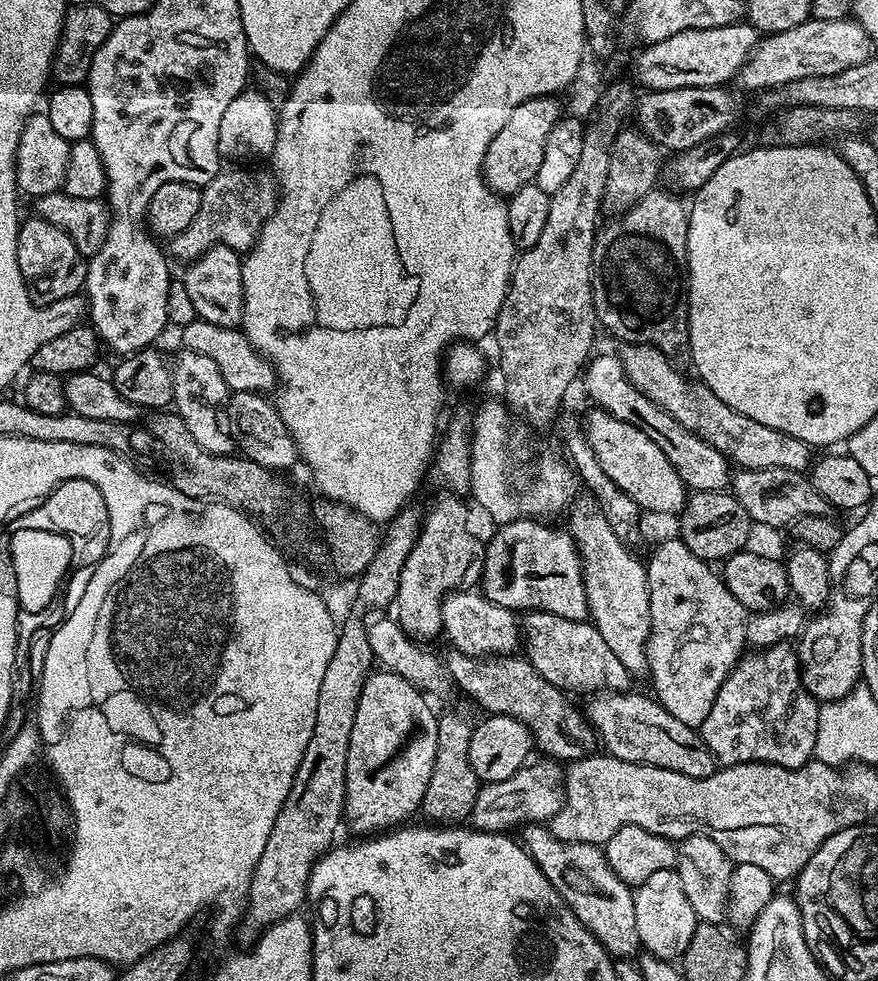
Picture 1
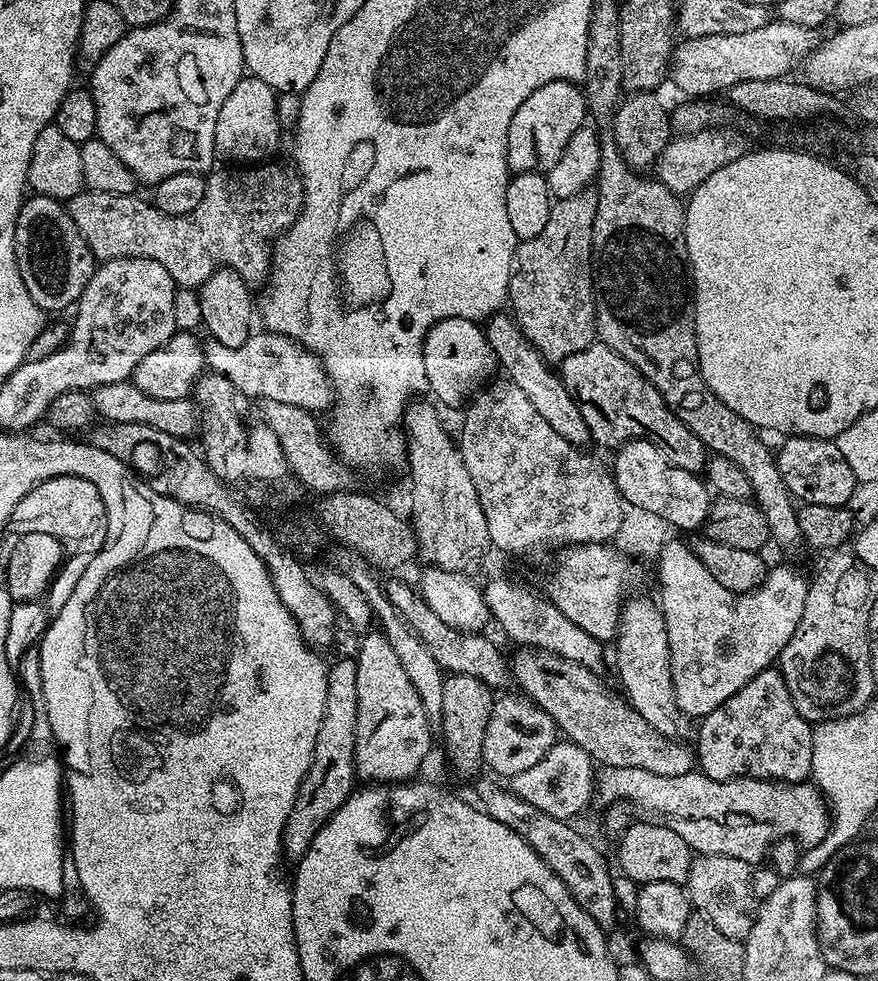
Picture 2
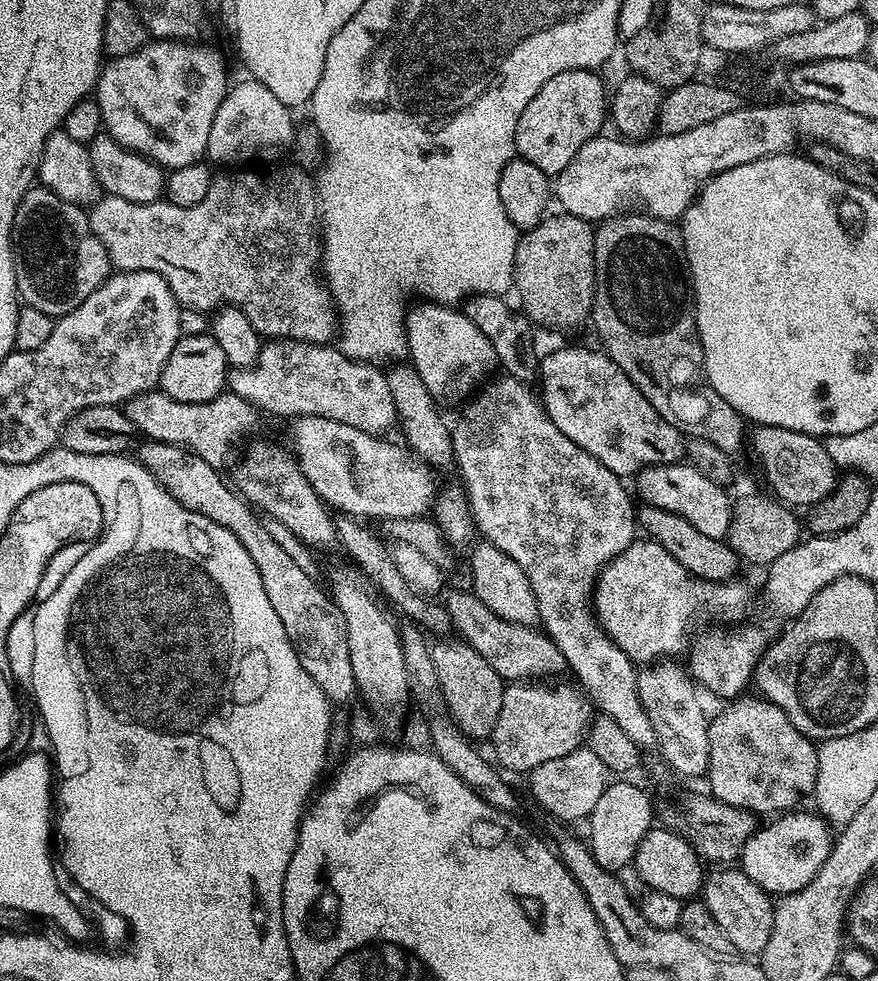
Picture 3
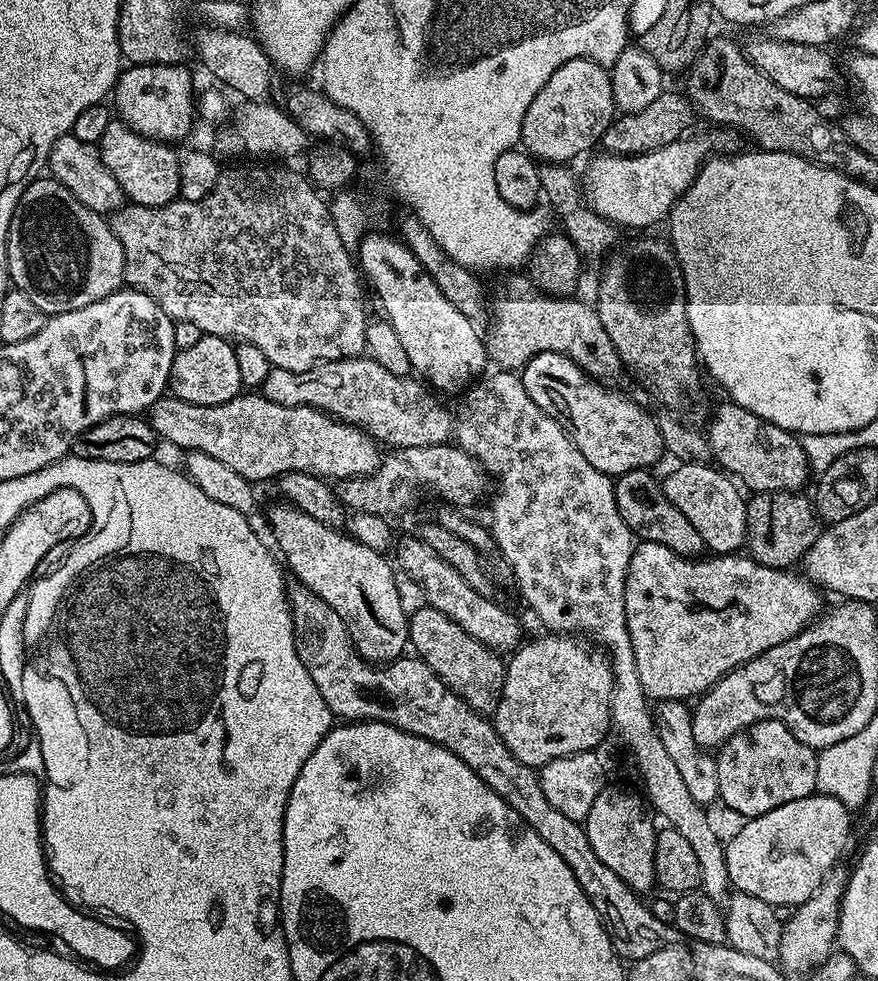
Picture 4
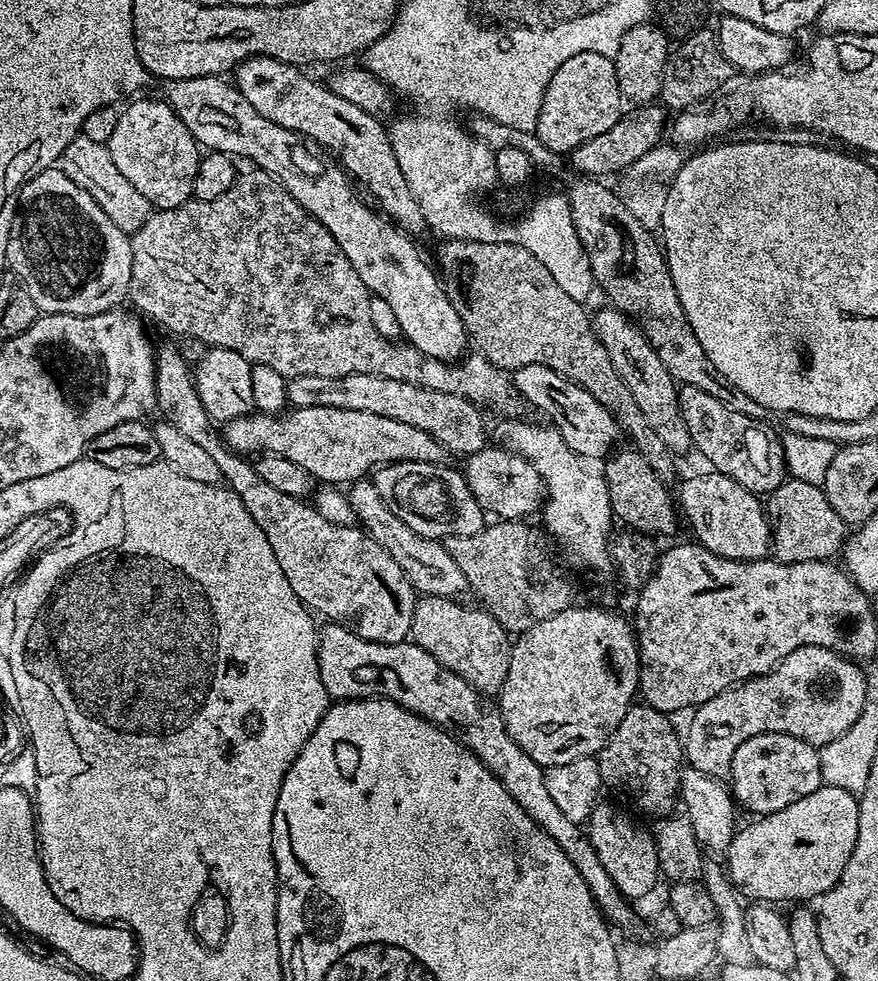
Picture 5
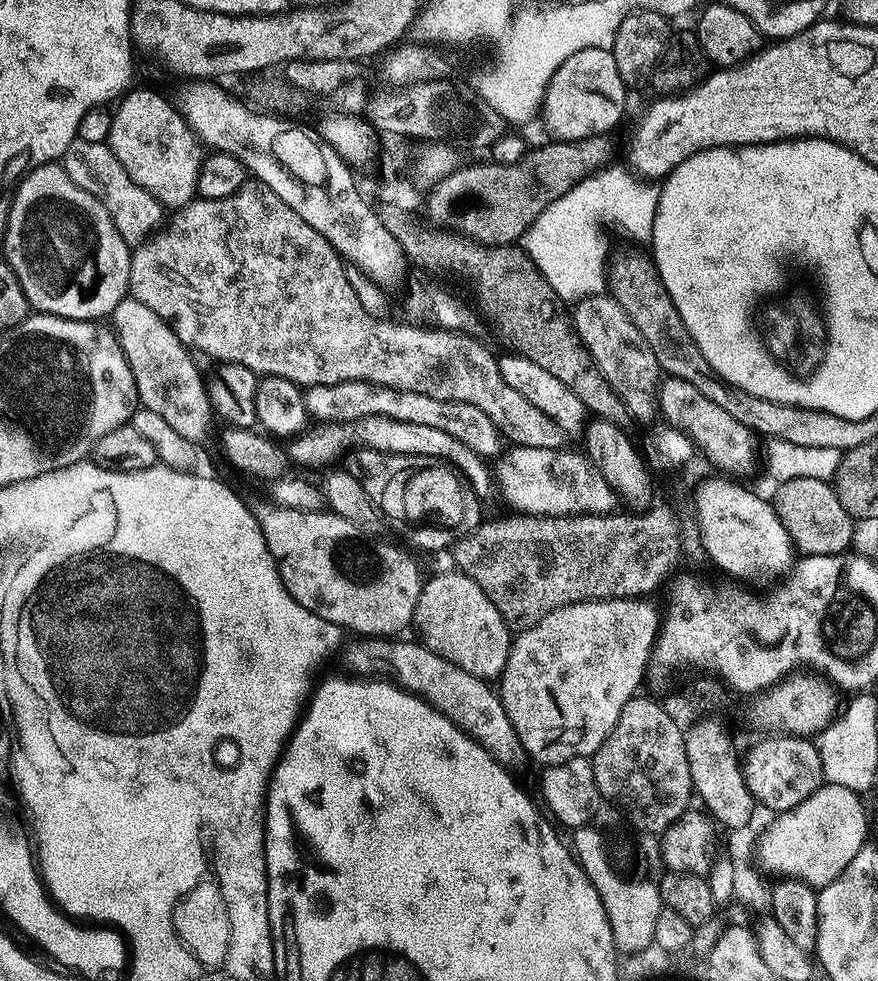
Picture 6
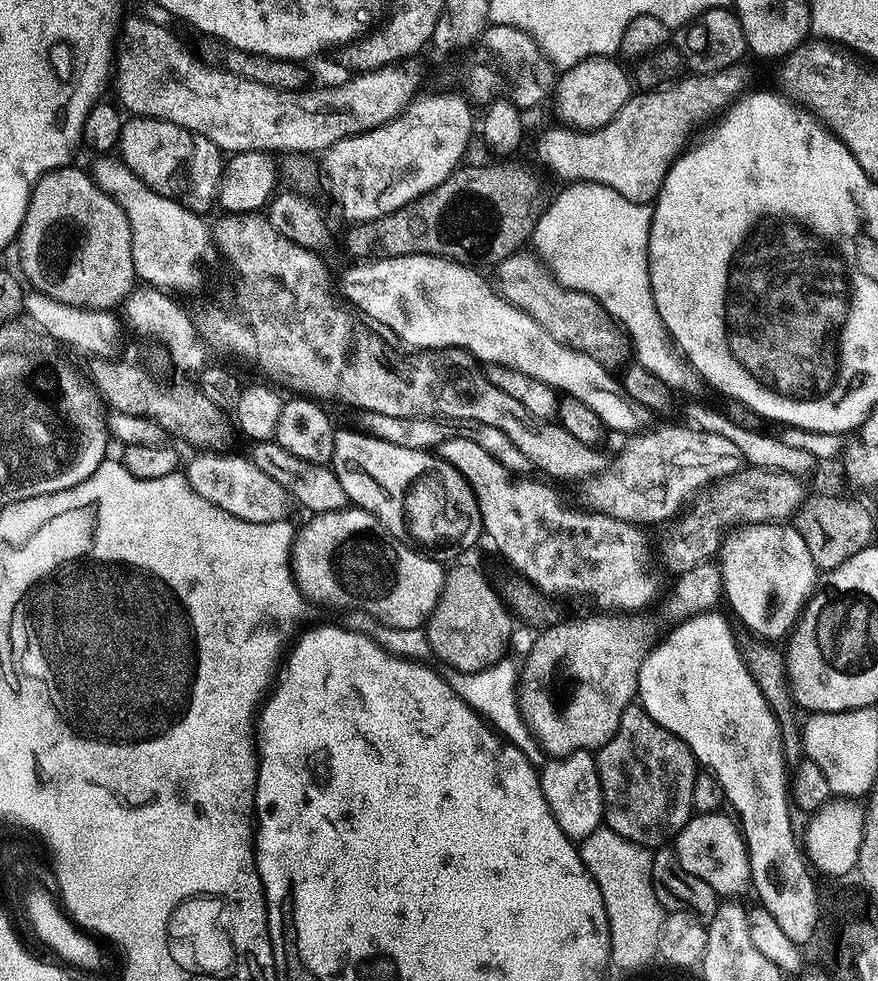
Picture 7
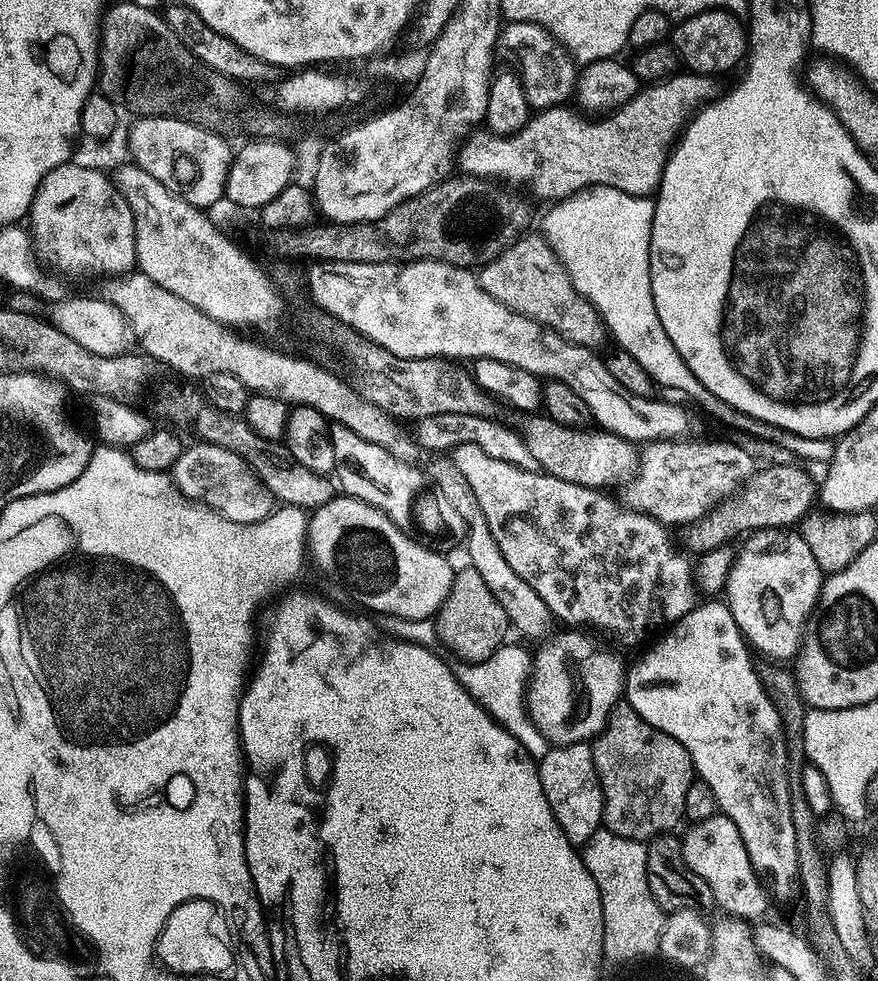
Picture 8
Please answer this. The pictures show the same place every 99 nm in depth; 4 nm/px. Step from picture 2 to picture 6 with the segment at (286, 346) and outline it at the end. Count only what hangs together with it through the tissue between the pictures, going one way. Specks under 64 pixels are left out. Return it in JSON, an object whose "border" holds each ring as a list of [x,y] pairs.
{"border":[[[344,382],[330,386],[314,386],[304,392],[304,401],[309,417],[313,421],[325,424],[354,424],[362,418],[385,416],[402,422],[419,422],[422,426],[435,426],[446,430],[453,438],[458,438],[470,450],[485,458],[496,458],[505,451],[506,444],[500,431],[478,410],[476,406],[460,402],[446,402],[438,398],[426,398],[426,394],[413,392],[395,392],[392,388],[378,388],[366,382]]]}

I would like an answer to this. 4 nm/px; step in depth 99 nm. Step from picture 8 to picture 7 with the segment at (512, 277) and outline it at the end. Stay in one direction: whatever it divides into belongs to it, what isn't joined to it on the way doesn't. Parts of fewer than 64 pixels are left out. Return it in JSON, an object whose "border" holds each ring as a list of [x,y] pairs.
{"border":[[[518,251],[495,265],[495,283],[500,295],[518,306],[518,310],[530,314],[530,318],[534,318],[534,322],[541,324],[558,342],[586,353],[609,370],[623,369],[630,360],[630,340],[624,328],[593,296],[557,284],[543,263],[535,255],[527,256],[526,253]]]}

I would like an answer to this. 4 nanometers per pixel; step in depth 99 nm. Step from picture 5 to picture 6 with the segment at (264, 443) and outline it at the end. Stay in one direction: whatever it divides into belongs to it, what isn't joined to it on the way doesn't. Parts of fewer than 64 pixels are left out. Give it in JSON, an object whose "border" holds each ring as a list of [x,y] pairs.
{"border":[[[385,416],[362,418],[354,424],[317,423],[291,441],[290,460],[293,465],[306,464],[323,469],[325,466],[335,465],[339,461],[336,459],[351,443],[373,448],[379,452],[389,452],[395,456],[421,456],[443,460],[444,463],[452,465],[471,484],[477,496],[487,498],[492,492],[492,486],[494,490],[494,472],[489,461],[474,450],[470,450],[470,446],[458,442],[458,438],[453,438],[450,434],[446,434],[446,430],[438,430],[435,426],[391,420]]]}

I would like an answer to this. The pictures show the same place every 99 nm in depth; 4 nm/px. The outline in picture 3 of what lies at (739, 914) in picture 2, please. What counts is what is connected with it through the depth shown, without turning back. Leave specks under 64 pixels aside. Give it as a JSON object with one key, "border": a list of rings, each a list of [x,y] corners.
{"border":[[[724,866],[721,872],[707,873],[702,889],[702,899],[710,910],[714,922],[722,926],[733,949],[744,956],[756,956],[764,951],[770,940],[774,922],[774,900],[757,886],[739,867]]]}

